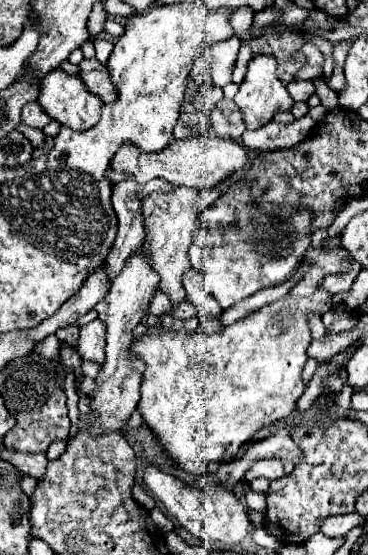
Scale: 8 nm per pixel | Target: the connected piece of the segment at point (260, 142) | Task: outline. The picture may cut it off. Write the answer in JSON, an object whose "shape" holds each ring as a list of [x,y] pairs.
{"shape":[[[307,115],[289,125],[269,121],[267,125],[259,127],[255,131],[247,129],[241,135],[241,141],[245,147],[255,149],[255,151],[273,151],[273,149],[293,147],[295,143],[301,143],[311,133],[313,127],[315,127],[315,121],[309,119]]]}

